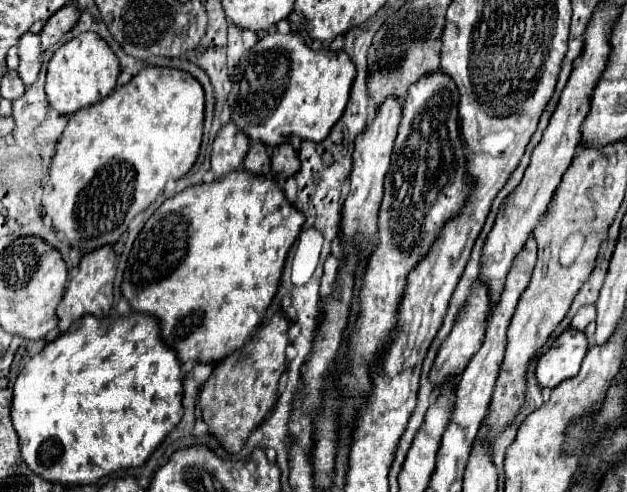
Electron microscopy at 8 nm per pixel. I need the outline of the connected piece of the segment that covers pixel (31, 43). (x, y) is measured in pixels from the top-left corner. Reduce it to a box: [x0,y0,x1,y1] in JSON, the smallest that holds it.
[18,32,42,86]

